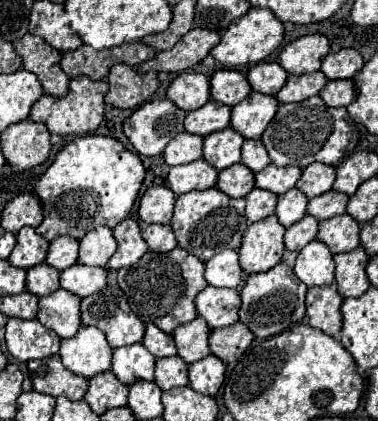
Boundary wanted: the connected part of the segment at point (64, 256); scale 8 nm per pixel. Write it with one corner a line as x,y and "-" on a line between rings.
71,236
55,238
49,246
45,262
49,266
55,266
57,270
65,270
77,262
77,250
79,250
79,242
75,238

